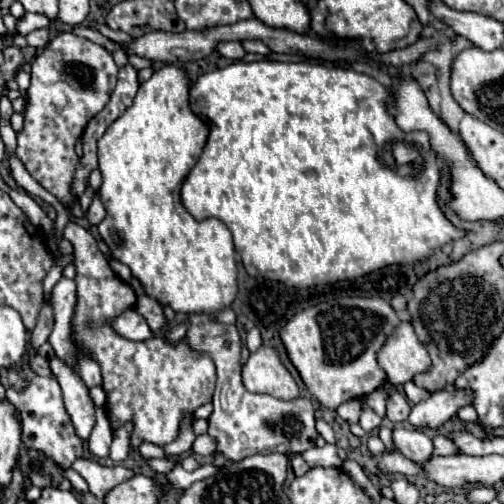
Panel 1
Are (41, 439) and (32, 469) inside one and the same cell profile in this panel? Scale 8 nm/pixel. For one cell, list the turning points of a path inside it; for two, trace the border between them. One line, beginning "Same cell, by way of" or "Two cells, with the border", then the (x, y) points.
Two cells, with the border (23, 446), (36, 448), (66, 469)

